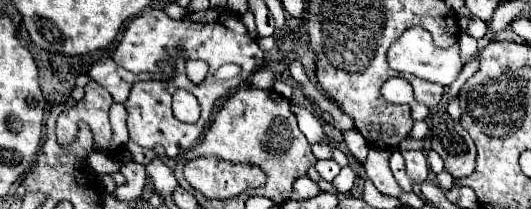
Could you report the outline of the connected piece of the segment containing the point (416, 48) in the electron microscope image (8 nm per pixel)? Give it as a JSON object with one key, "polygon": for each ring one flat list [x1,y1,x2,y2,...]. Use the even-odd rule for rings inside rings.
{"polygon":[[414,26,414,28,408,28,388,48,388,64,396,72,406,72,406,74,424,78,428,82,436,82,436,84,442,84,442,86,450,86,456,80,456,76,460,74,460,70,462,70,460,44,456,42,450,48,438,48,438,46,434,46,434,40,432,40,432,36,430,36,428,30,424,30,420,26]]}

